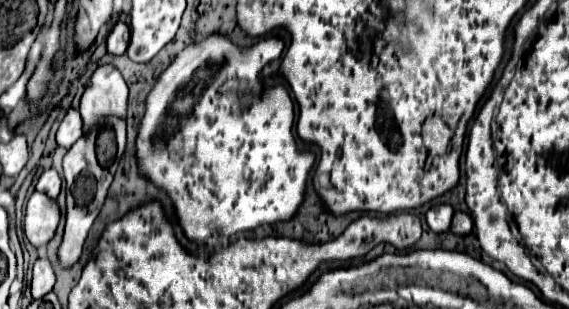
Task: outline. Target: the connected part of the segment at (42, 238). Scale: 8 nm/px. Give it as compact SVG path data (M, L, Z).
M34 191L26 203L26 217L24 217L24 233L28 241L34 247L46 245L58 227L58 219L60 211L56 201L46 197L44 193Z

